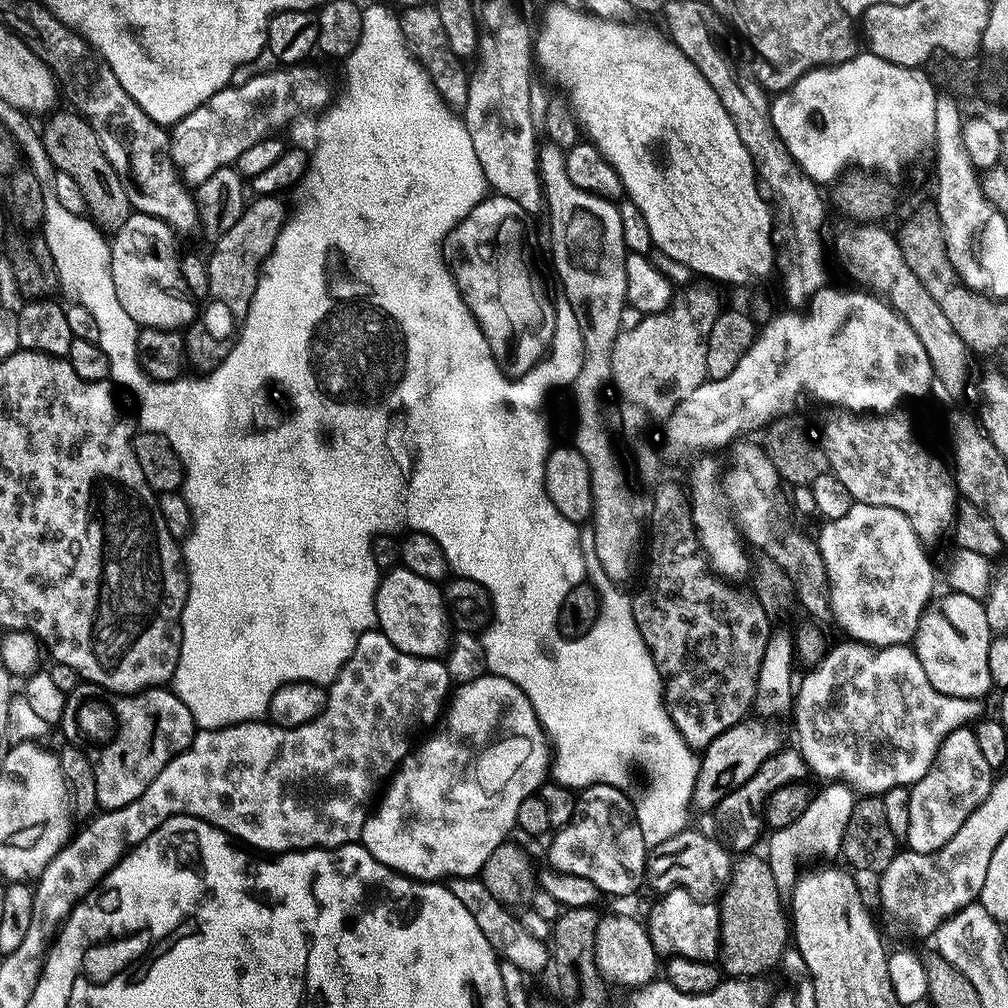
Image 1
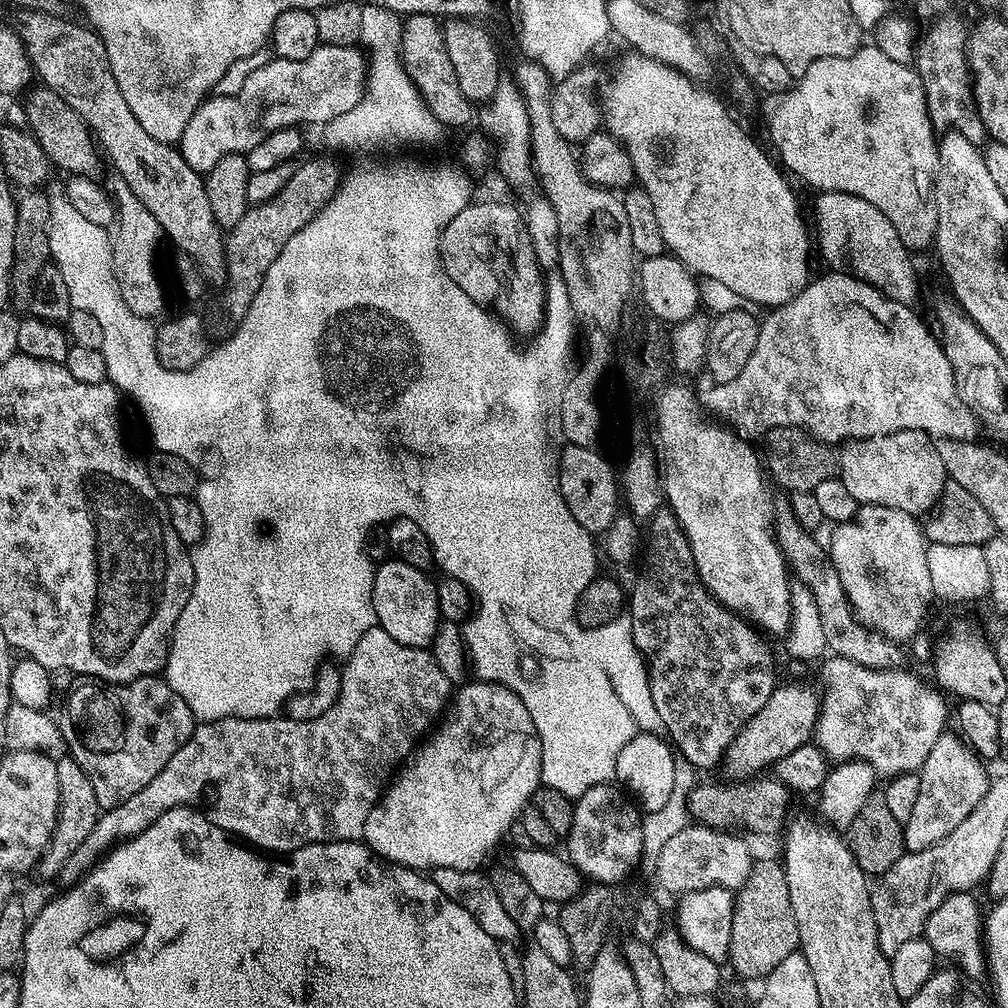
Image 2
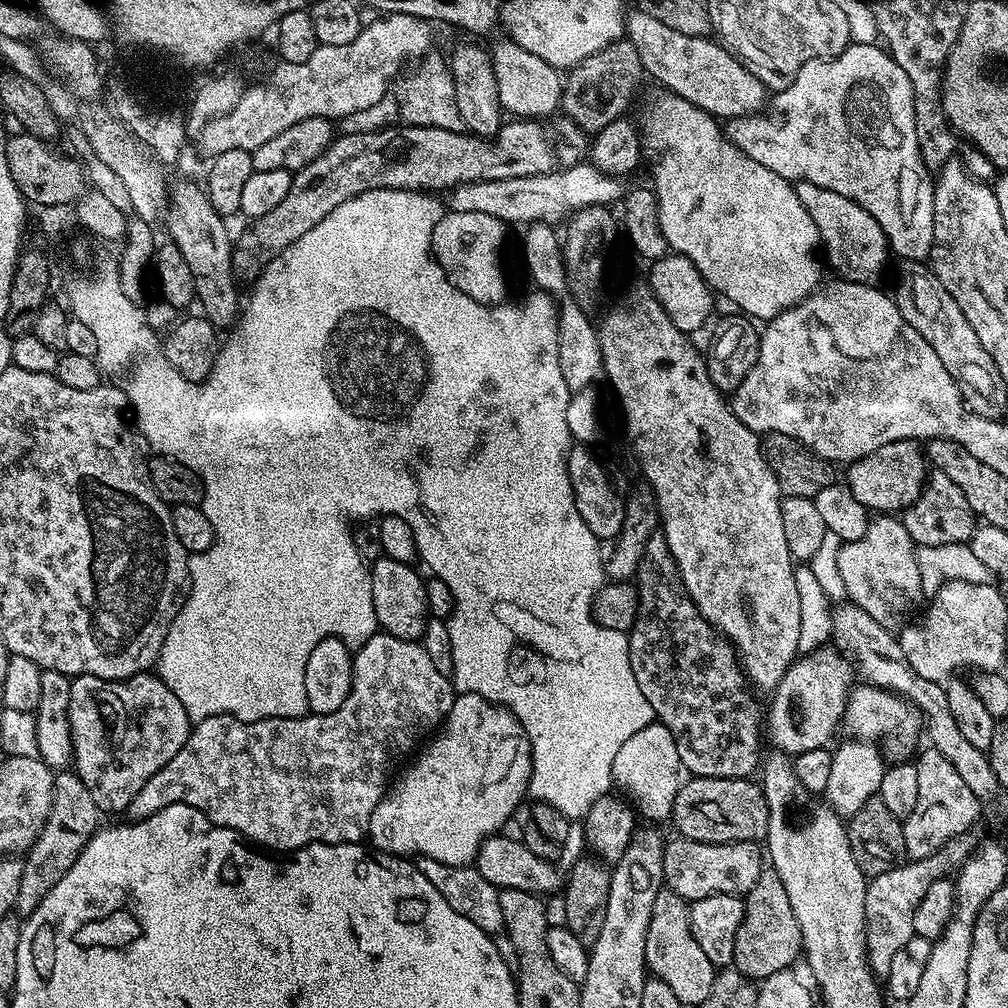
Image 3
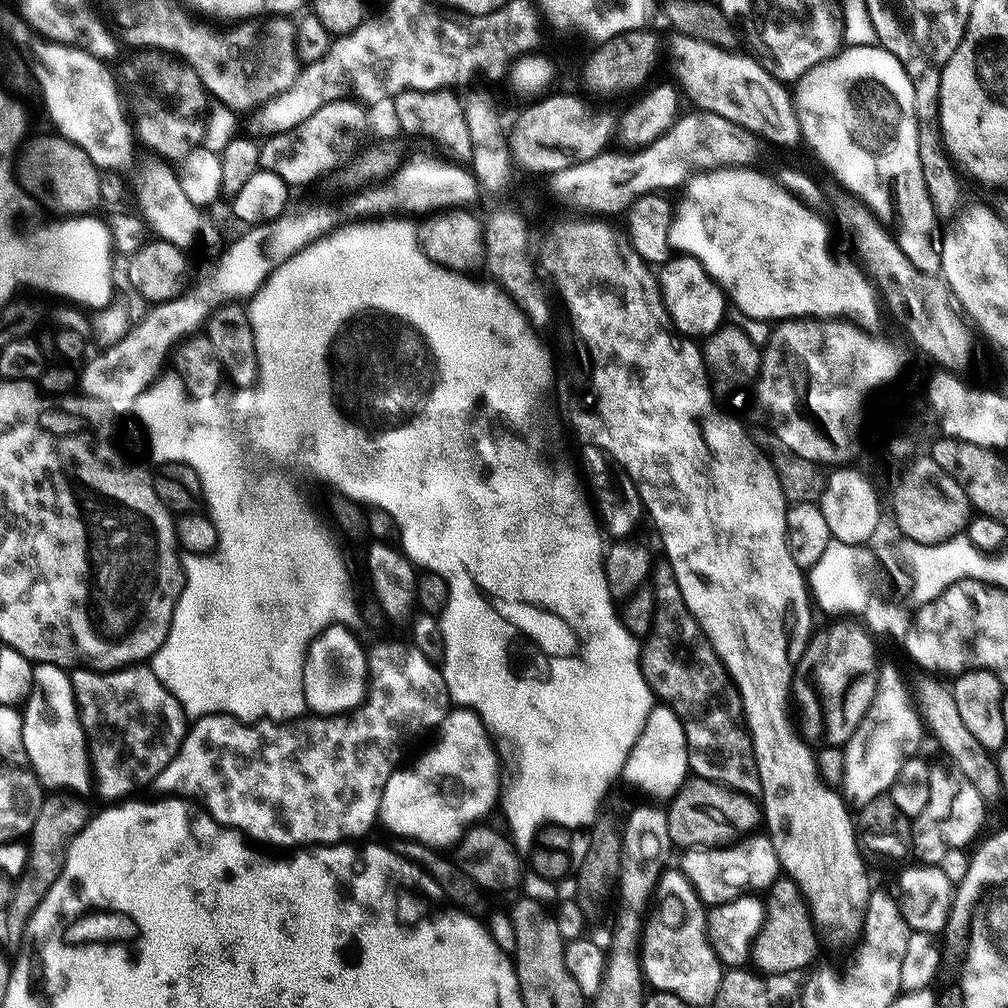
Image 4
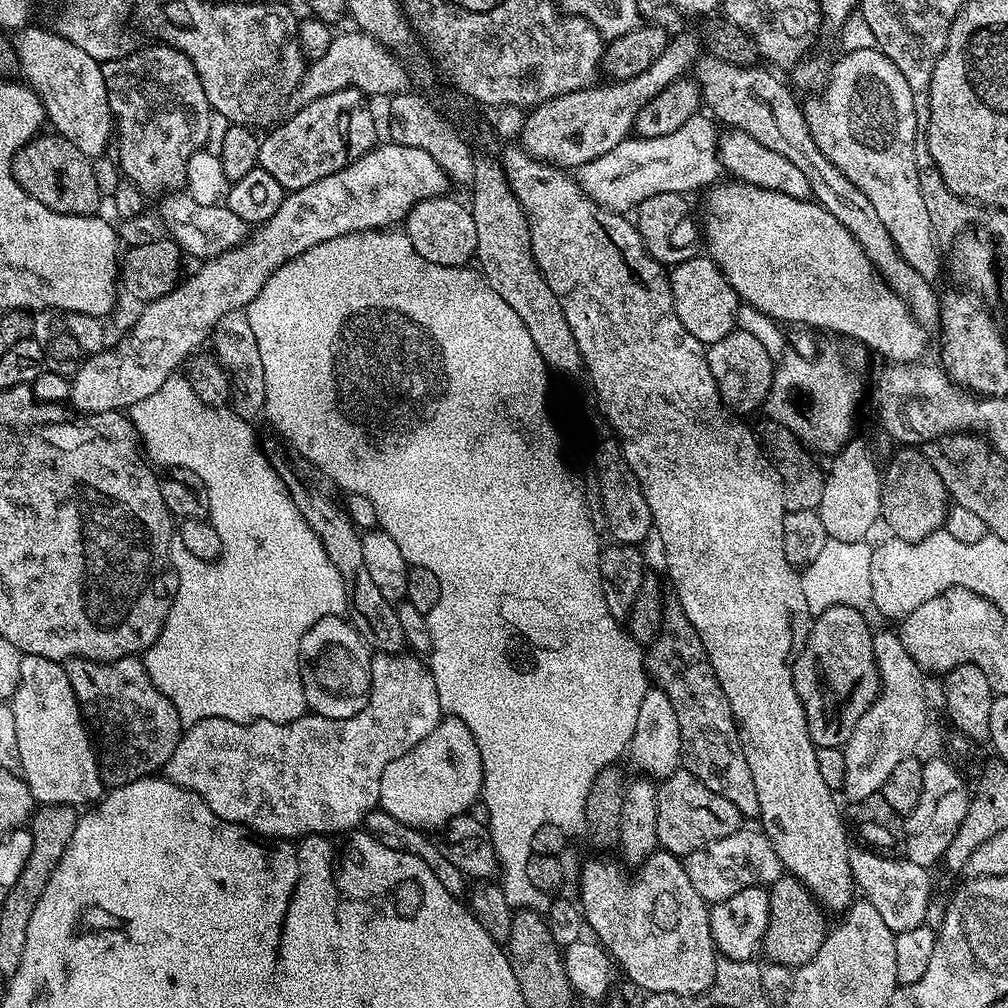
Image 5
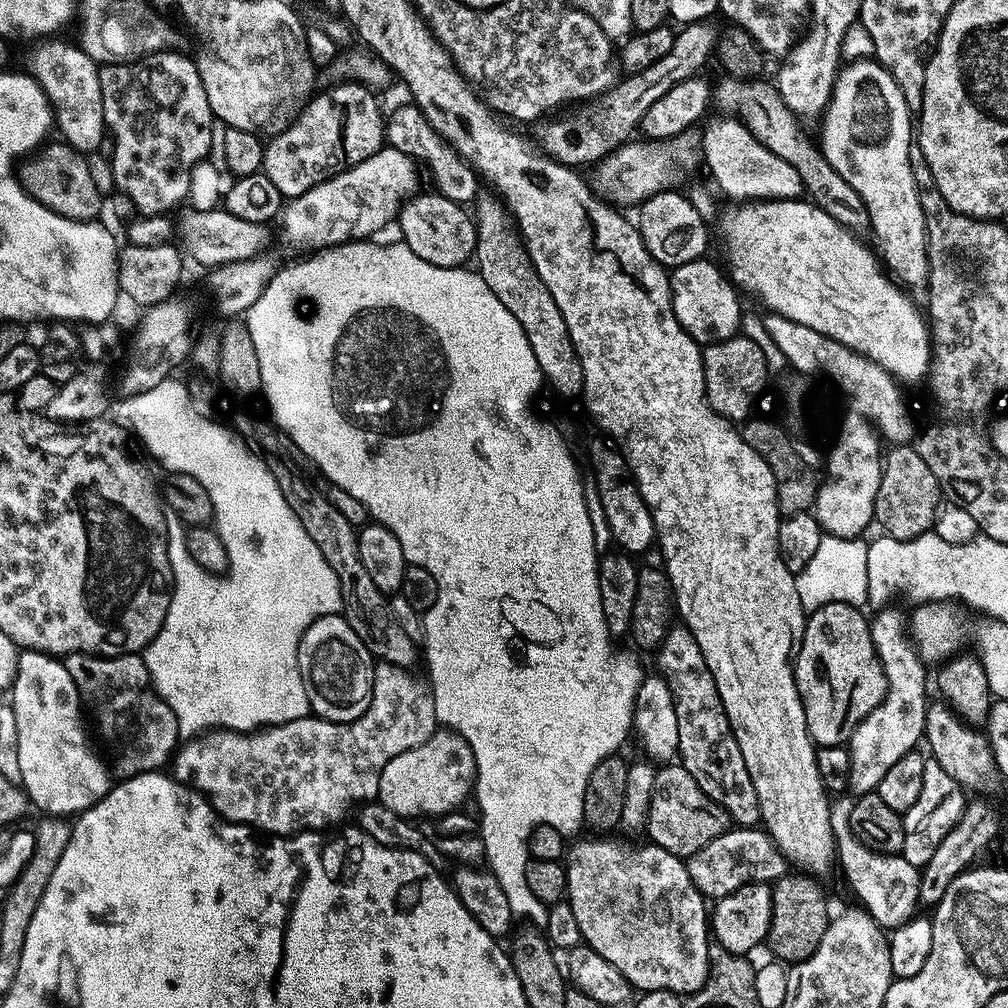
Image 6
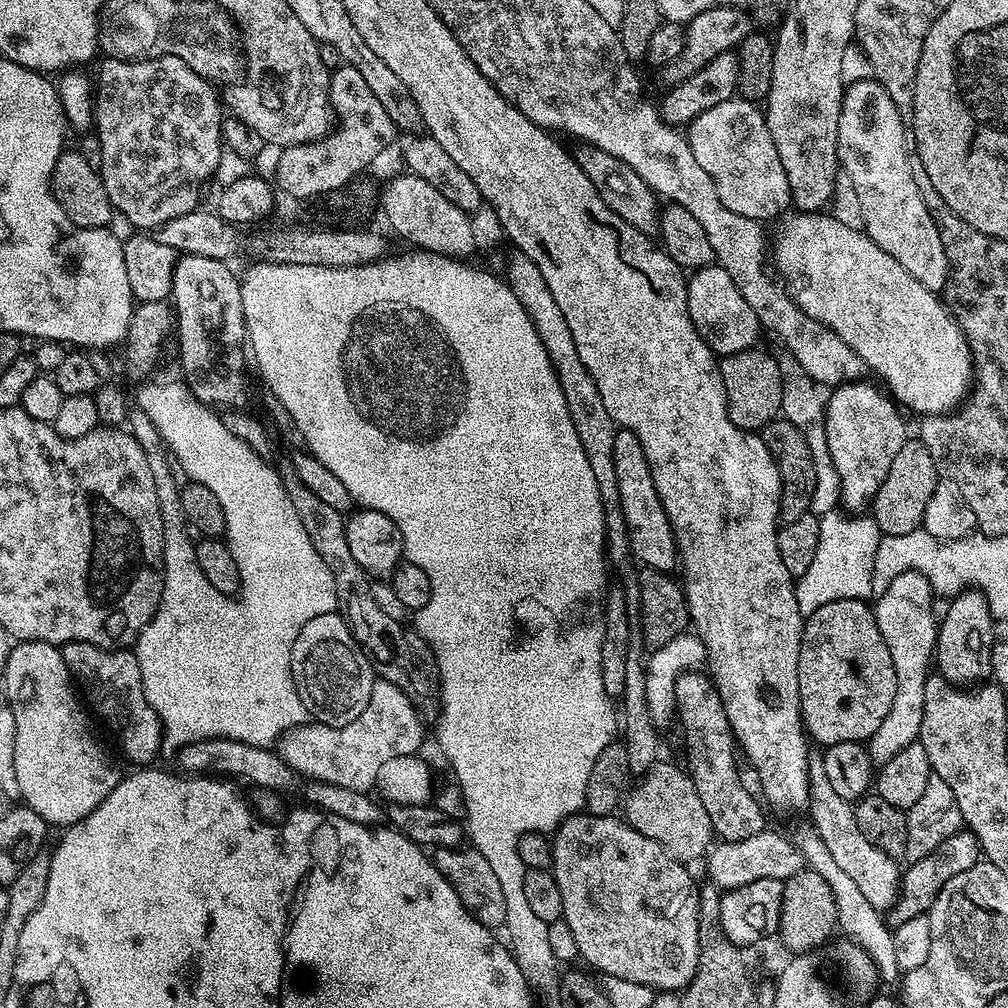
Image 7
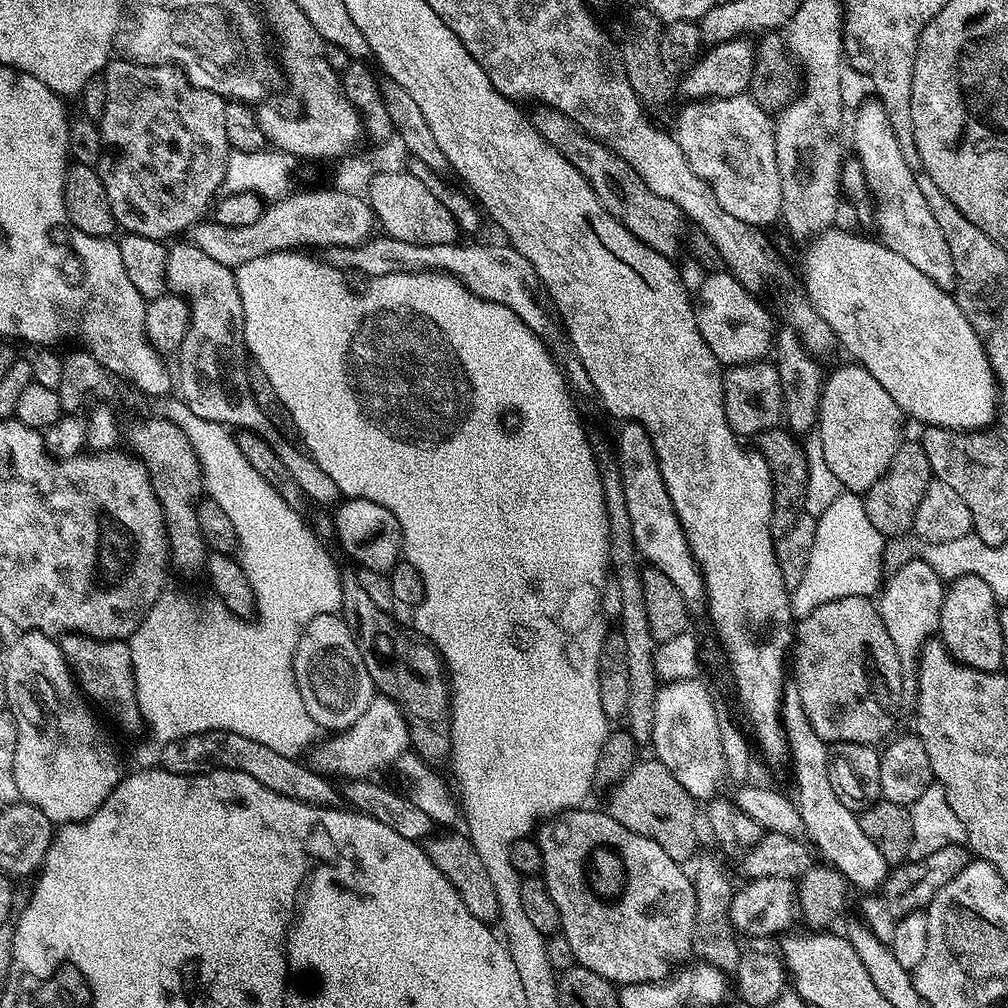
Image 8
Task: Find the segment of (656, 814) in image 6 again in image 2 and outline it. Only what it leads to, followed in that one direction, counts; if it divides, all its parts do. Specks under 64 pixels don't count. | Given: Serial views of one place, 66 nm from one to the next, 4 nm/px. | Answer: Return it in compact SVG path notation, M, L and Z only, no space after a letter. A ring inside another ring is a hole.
M752 778L747 782L723 782L724 784L700 784L687 793L688 814L697 825L717 830L745 828L756 836L772 836L783 833L789 819L789 788L775 778Z

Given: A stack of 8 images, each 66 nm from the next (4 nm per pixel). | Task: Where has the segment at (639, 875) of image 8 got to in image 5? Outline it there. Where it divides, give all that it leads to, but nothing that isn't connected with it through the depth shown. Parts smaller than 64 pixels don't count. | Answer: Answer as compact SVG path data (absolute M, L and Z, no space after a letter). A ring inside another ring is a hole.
M656 850L642 866L648 869L648 876L644 876L644 884L652 888L652 912L648 912L648 916L640 912L636 920L624 920L624 928L620 928L620 940L616 940L616 920L608 920L608 924L604 924L604 896L608 896L608 892L624 892L624 884L620 884L620 880L612 880L612 872L619 870L621 865L616 860L592 860L580 872L578 905L583 913L583 923L596 931L595 939L611 953L619 967L620 964L624 967L629 978L638 987L645 988L645 993L669 992L683 998L703 997L714 982L718 959L710 934L709 905L698 894L698 890L694 890L694 882L690 882L681 861L672 853Z

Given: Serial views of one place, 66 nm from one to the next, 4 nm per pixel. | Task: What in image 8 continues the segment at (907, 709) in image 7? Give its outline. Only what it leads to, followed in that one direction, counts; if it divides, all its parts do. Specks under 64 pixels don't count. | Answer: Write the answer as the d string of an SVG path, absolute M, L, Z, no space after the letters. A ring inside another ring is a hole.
M919 558L899 565L895 570L897 572L890 578L888 576L883 585L884 597L878 600L878 607L882 622L886 626L886 634L890 634L890 642L894 642L894 650L898 650L904 691L912 694L916 691L916 662L920 659L922 646L926 641L933 639L940 630L940 615L946 584L934 570L934 566L925 564Z

